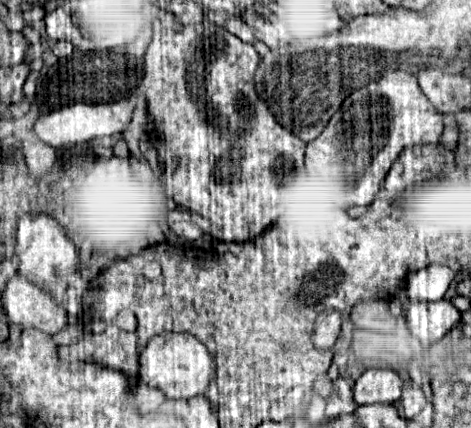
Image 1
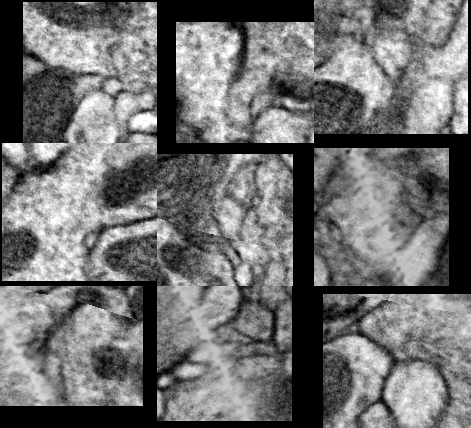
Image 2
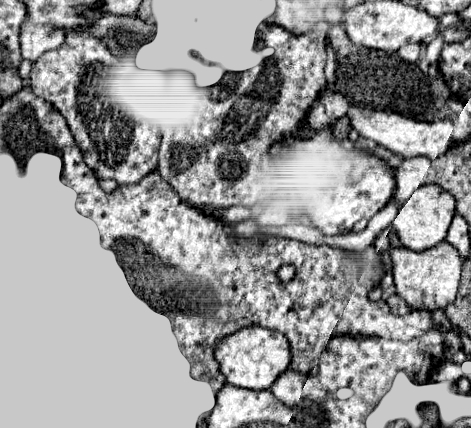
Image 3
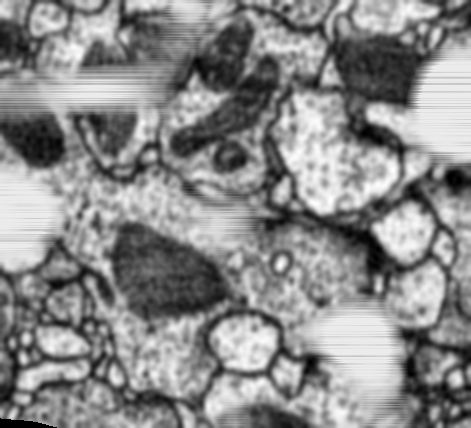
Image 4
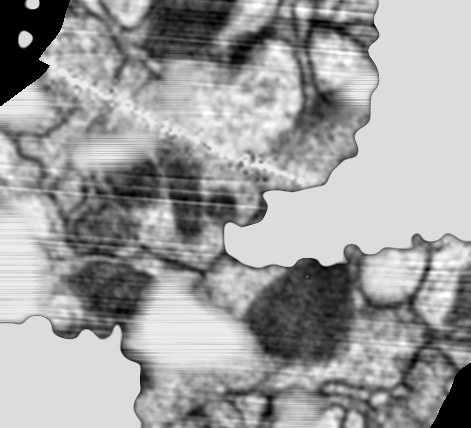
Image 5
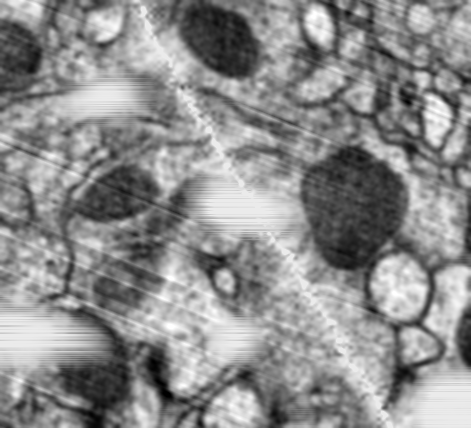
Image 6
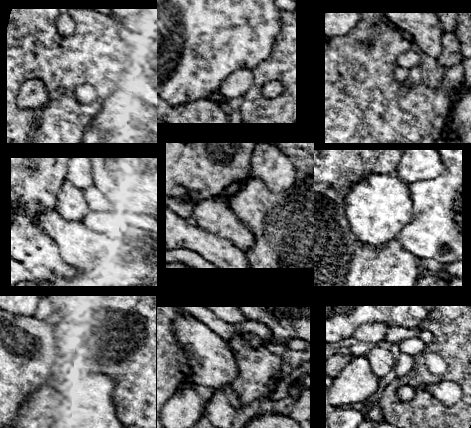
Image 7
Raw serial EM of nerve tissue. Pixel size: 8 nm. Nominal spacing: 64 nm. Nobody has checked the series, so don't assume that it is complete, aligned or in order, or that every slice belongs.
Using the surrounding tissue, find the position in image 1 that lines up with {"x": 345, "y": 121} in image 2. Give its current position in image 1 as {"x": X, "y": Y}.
{"x": 359, "y": 106}

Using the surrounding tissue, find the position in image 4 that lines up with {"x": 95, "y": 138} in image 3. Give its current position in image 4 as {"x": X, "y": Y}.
{"x": 96, "y": 122}

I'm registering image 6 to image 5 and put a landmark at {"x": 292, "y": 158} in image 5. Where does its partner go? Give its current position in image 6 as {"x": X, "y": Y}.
{"x": 258, "y": 309}

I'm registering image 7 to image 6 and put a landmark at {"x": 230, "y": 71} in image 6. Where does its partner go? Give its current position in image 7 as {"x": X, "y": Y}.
{"x": 133, "y": 314}

